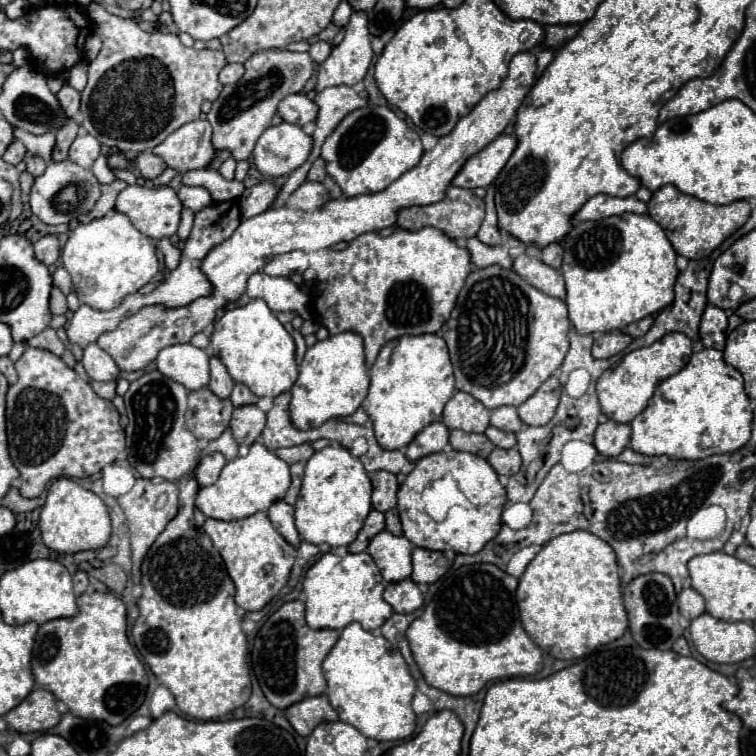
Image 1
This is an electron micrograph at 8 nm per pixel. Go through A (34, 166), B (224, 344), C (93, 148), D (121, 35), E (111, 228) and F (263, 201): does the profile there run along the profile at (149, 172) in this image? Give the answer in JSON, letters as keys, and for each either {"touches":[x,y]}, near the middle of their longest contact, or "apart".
{"A":"apart","B":"apart","C":"apart","D":{"touches":[143,151]},"E":"apart","F":"apart"}

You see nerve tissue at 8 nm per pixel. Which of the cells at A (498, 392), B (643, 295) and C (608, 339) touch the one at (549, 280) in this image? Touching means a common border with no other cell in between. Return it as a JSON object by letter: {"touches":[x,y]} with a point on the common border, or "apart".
{"A":{"touches":[534,287]},"B":{"touches":[564,283]},"C":"apart"}

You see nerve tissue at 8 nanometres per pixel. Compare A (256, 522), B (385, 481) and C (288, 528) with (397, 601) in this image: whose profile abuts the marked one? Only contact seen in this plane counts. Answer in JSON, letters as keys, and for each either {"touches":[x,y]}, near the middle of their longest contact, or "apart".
{"A":"apart","B":"apart","C":"apart"}

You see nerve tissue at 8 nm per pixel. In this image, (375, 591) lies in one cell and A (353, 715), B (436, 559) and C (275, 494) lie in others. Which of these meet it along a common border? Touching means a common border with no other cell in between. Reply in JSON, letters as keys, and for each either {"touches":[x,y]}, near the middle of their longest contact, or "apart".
{"A":{"touches":[363,627]},"B":"apart","C":"apart"}

